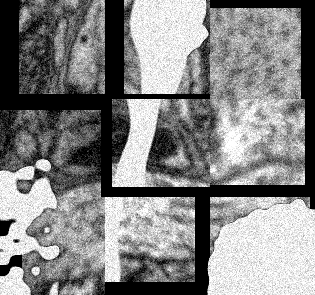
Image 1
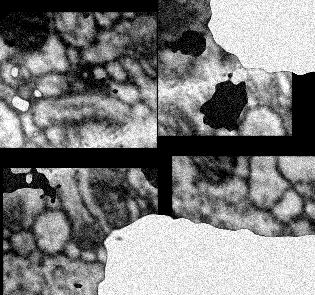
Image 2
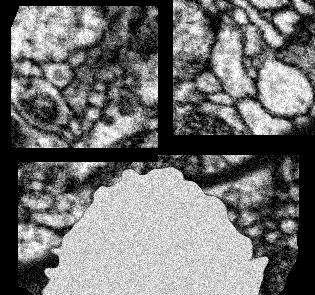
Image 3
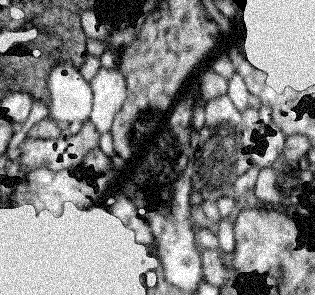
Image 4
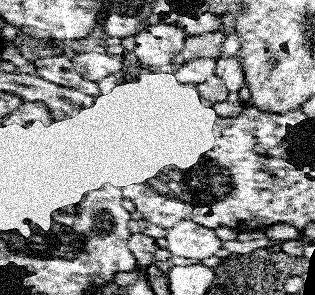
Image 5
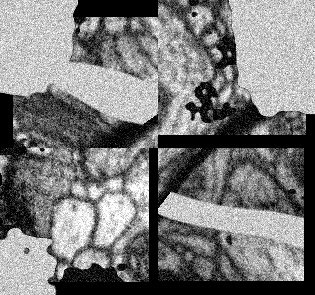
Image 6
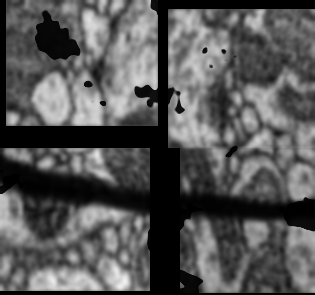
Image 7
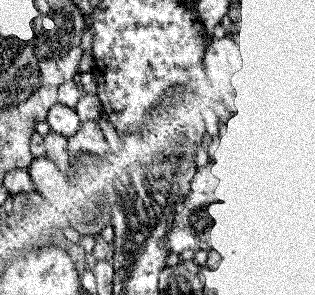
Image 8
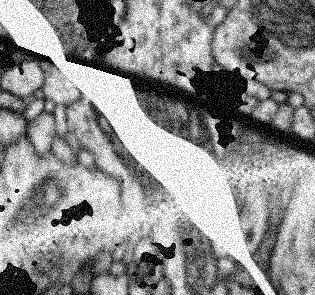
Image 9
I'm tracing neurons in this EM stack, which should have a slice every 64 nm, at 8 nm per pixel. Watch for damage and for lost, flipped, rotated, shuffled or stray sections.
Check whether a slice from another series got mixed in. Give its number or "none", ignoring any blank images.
1

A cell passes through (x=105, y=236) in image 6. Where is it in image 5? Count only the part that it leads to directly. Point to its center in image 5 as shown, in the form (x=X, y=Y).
(x=189, y=239)

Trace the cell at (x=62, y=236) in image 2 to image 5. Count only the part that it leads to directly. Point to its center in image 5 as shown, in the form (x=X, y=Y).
(x=153, y=45)

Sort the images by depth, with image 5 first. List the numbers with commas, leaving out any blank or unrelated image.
5, 9, 7, 8, 4, 3, 2, 6

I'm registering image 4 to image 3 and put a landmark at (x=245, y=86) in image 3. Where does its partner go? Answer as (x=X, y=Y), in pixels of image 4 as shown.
(x=86, y=129)

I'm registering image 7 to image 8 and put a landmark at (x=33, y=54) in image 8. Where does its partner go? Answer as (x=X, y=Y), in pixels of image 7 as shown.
(x=276, y=67)

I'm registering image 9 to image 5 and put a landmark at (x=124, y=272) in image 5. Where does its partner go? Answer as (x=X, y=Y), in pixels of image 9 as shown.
(x=5, y=151)

